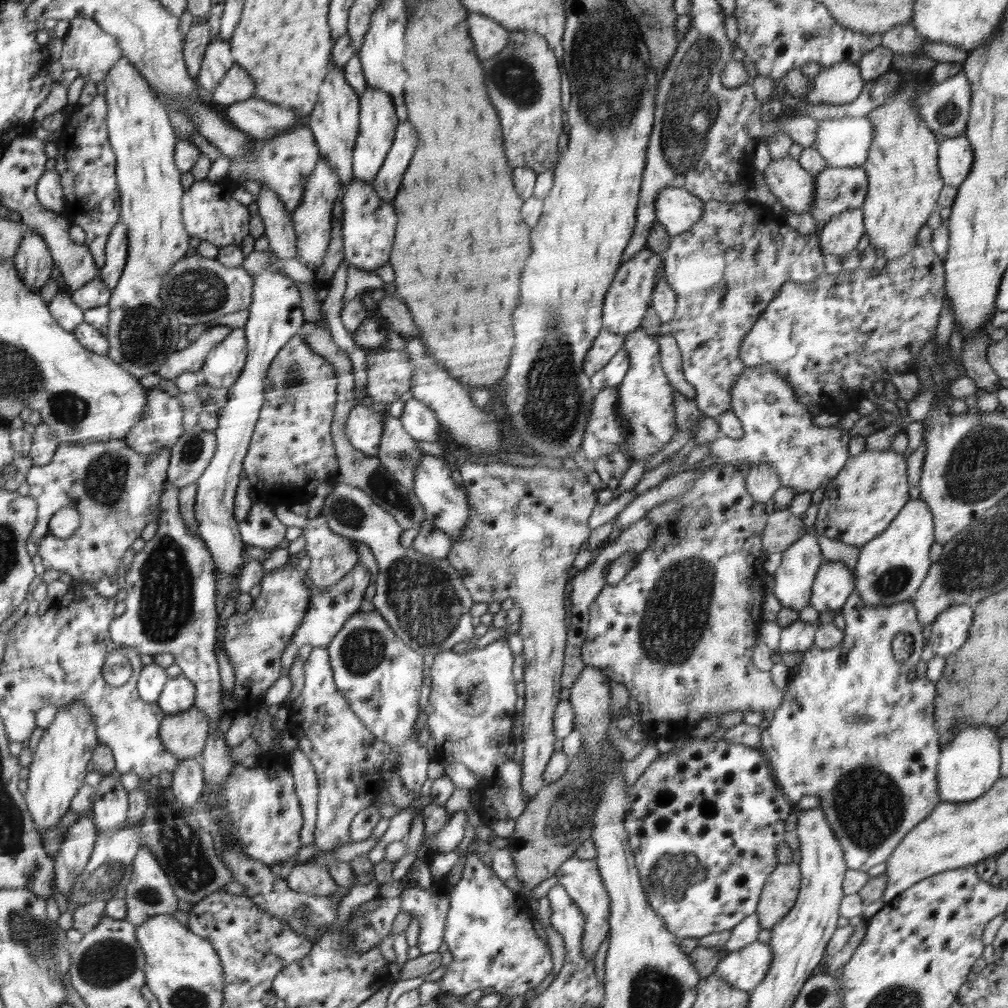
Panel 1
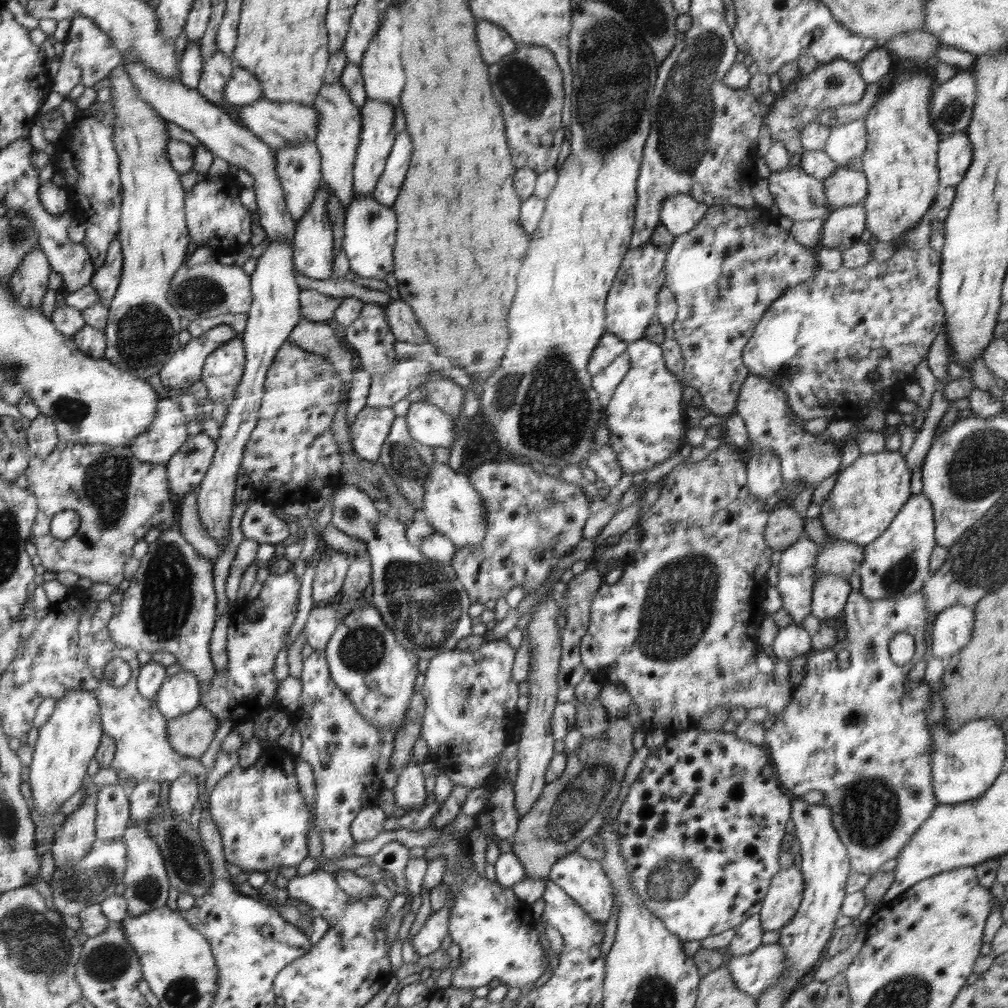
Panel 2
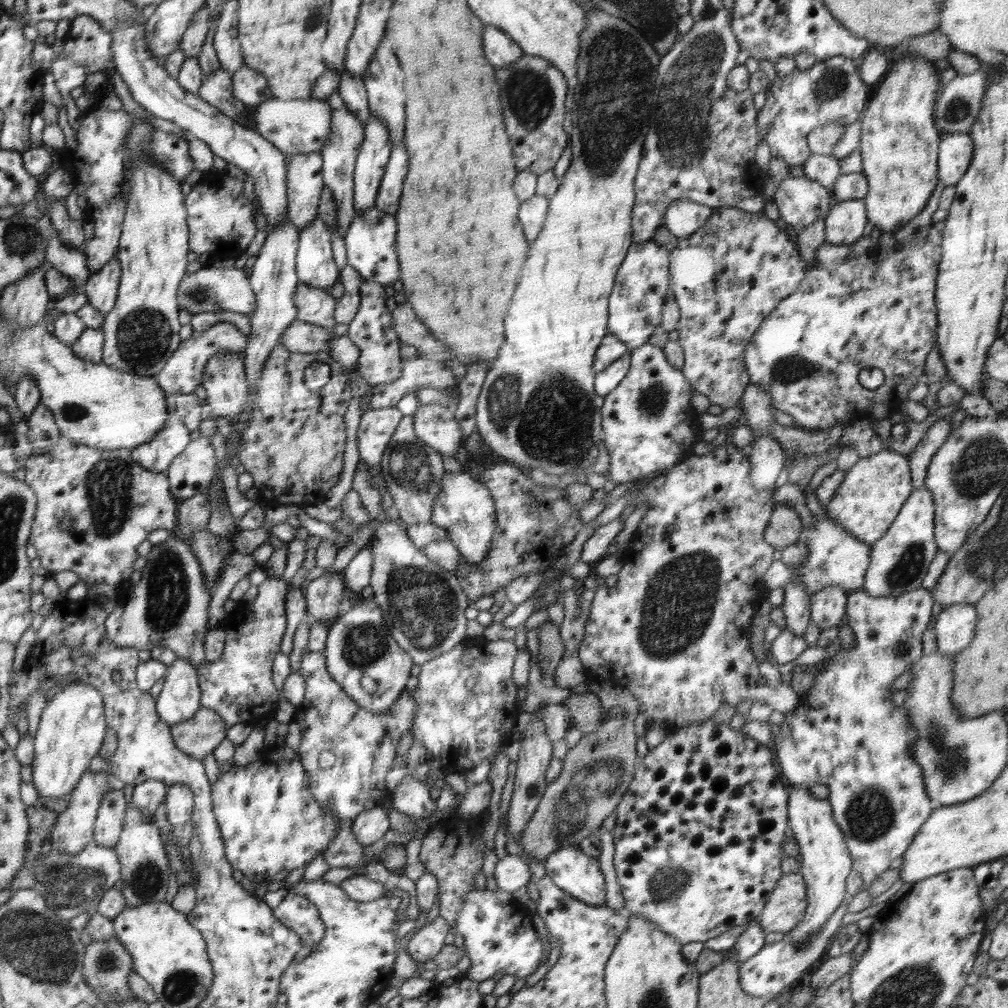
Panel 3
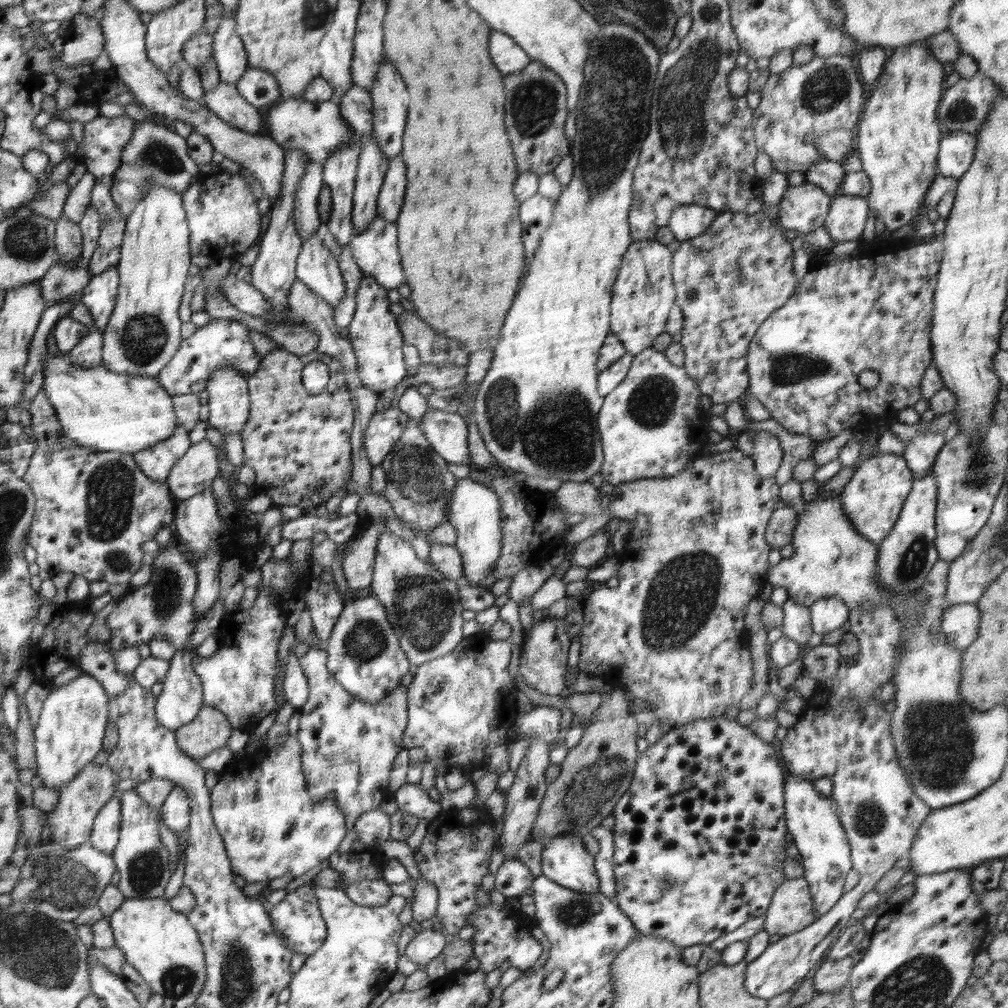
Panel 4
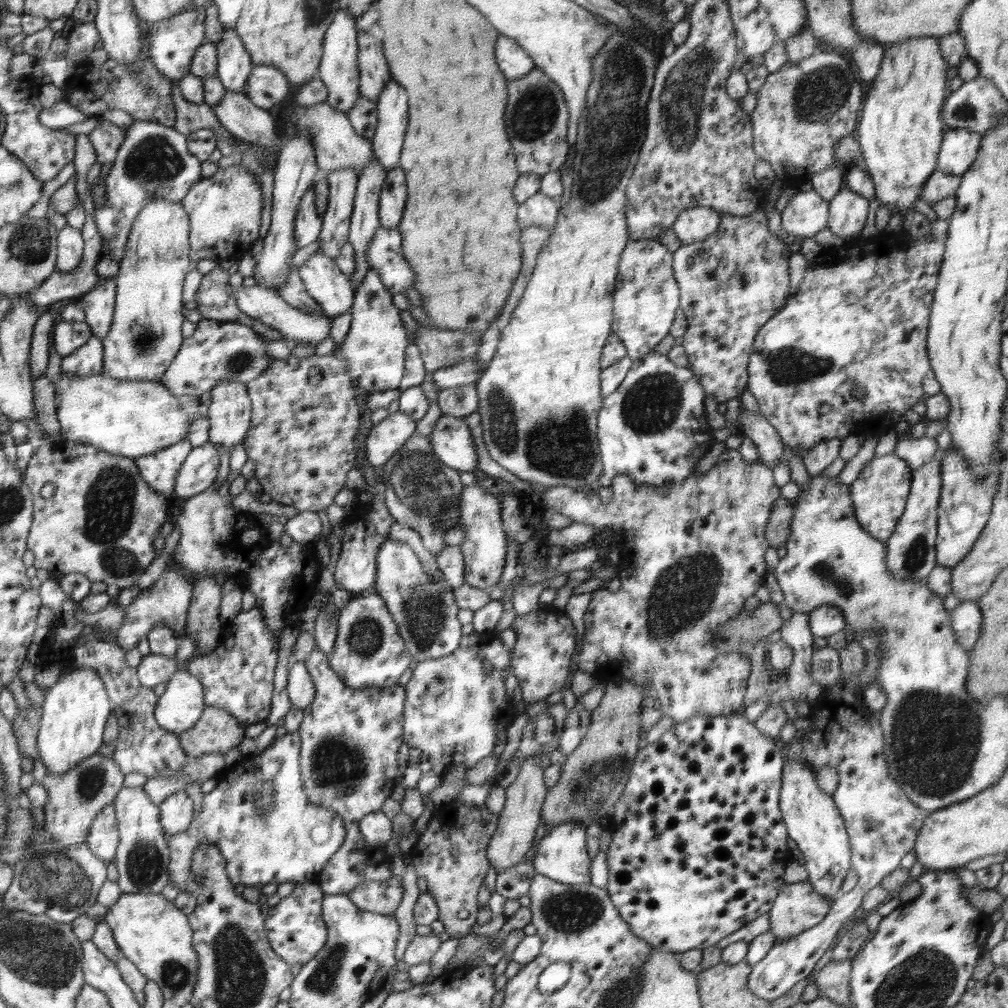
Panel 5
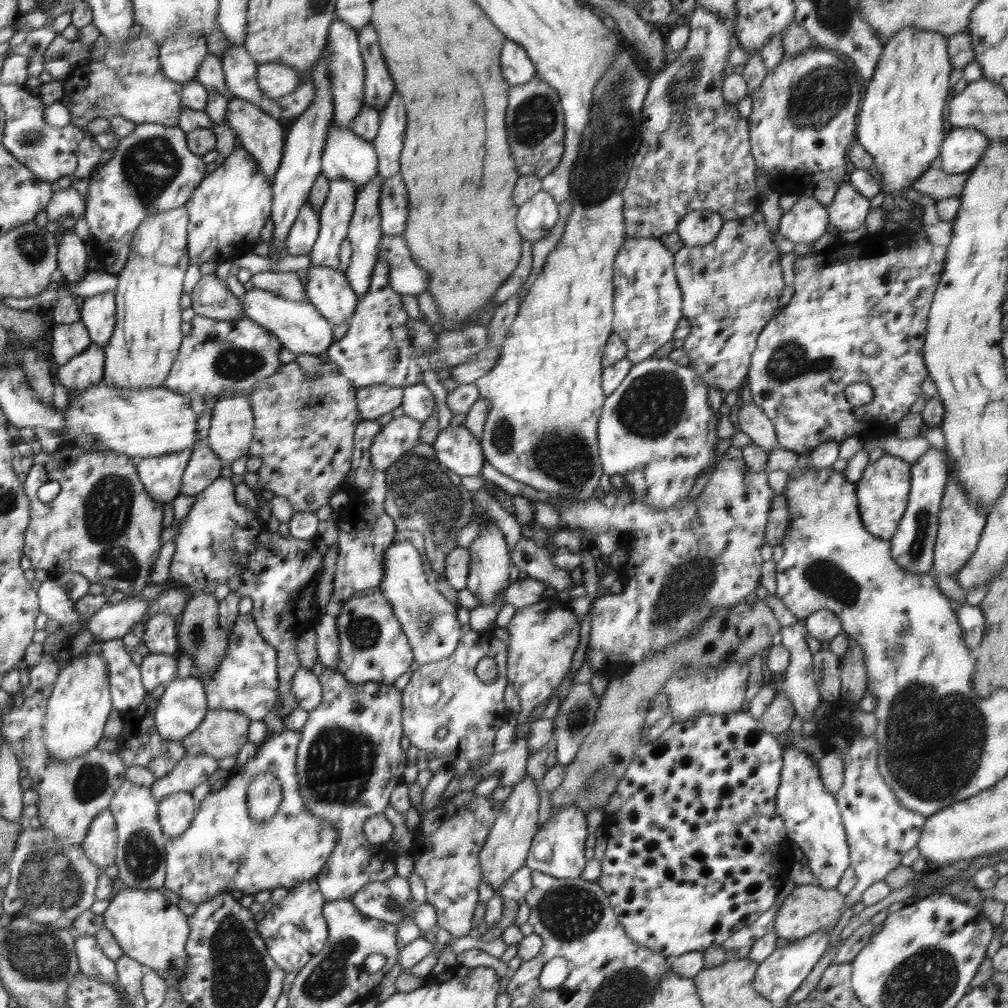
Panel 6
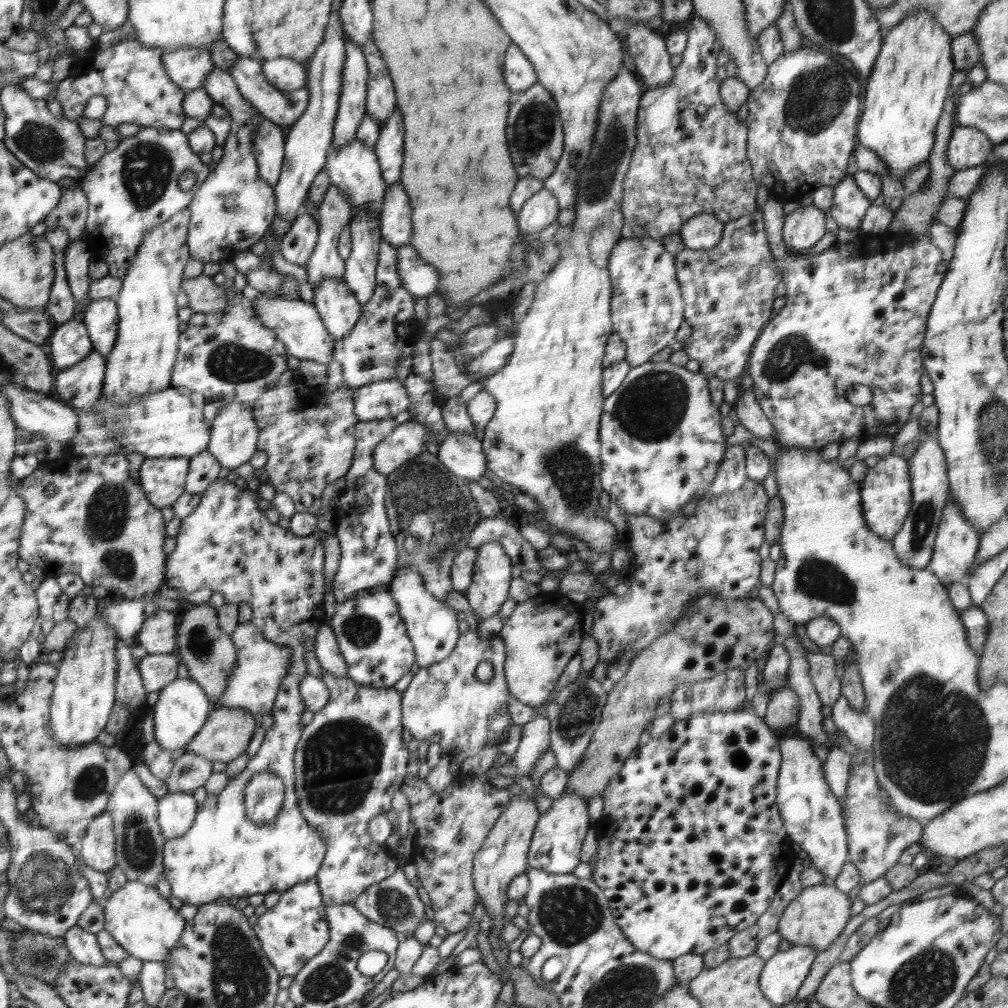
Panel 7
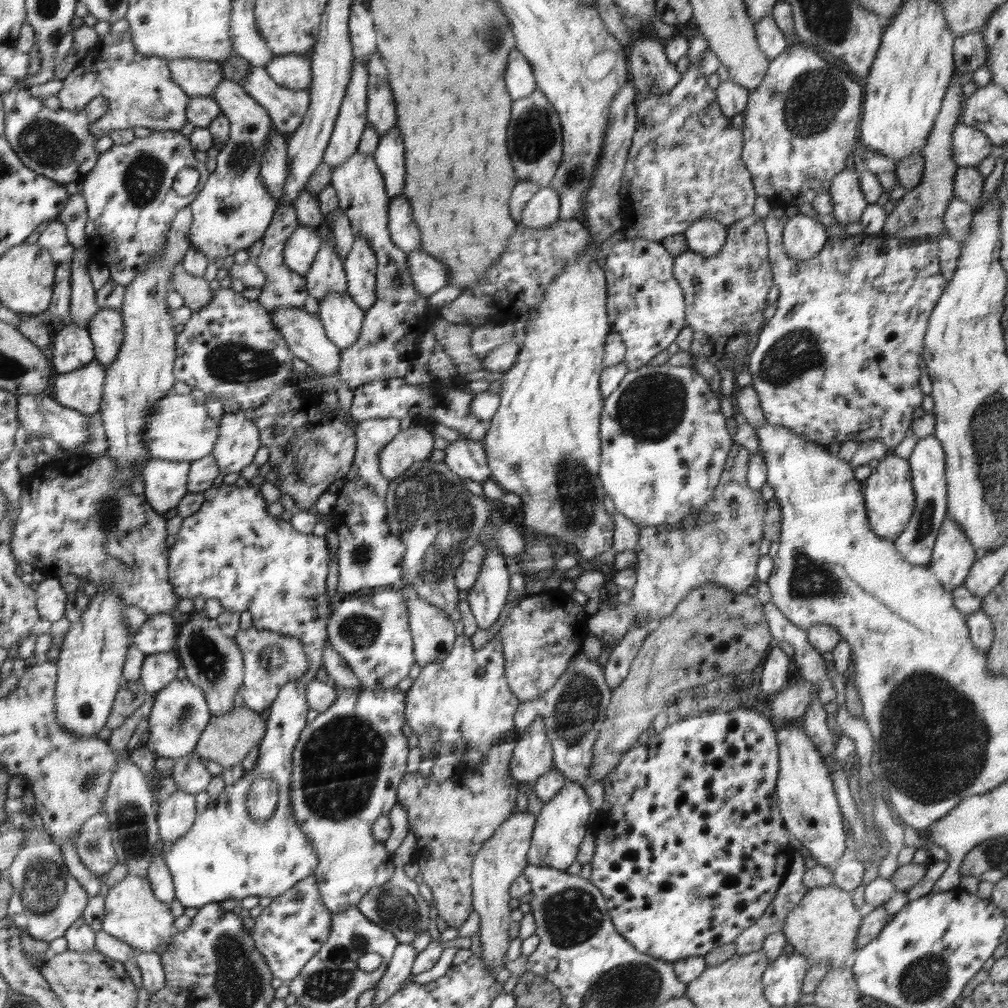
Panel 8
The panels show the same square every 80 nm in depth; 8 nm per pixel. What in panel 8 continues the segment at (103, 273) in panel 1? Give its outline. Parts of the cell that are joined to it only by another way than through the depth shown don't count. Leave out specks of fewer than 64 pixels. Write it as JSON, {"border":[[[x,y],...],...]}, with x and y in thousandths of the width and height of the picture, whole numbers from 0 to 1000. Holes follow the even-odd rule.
{"border":[[[99,306],[99,309],[89,316],[86,326],[89,328],[90,335],[94,342],[95,358],[99,359],[99,362],[103,365],[109,364],[111,357],[117,353],[124,334],[122,328],[122,313],[119,309]]]}

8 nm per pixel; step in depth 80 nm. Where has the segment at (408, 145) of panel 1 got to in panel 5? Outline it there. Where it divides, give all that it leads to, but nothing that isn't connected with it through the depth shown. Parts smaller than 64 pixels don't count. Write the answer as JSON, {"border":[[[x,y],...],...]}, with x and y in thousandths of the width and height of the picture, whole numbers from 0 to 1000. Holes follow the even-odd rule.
{"border":[[[394,165],[384,170],[384,176],[376,198],[376,221],[383,227],[394,227],[403,202],[401,171]]]}

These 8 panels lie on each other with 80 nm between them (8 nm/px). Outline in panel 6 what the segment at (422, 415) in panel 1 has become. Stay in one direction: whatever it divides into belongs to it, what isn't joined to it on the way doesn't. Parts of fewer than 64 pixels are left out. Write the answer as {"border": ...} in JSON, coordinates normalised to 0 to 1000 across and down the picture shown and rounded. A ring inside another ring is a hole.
{"border":[[[447,420],[434,431],[432,444],[435,456],[441,460],[448,468],[454,472],[475,472],[481,457],[479,444],[477,443],[477,436],[469,432],[460,422],[453,421],[448,423]]]}

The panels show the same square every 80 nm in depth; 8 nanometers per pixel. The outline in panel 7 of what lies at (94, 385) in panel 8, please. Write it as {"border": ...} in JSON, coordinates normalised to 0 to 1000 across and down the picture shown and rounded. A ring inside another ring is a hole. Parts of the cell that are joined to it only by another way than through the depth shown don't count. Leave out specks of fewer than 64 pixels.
{"border":[[[92,348],[83,358],[57,369],[56,389],[64,402],[76,406],[91,406],[102,389],[106,355]]]}

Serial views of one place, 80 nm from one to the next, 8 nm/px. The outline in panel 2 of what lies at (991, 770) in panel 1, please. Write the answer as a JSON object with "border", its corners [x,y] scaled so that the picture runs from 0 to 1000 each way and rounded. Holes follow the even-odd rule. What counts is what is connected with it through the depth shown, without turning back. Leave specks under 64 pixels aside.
{"border":[[[932,676],[925,678],[922,690],[921,717],[925,720],[927,728],[927,742],[925,742],[925,783],[929,797],[944,799],[958,794],[970,792],[980,785],[980,782],[996,766],[998,760],[997,727],[992,719],[984,712],[960,716],[948,726],[938,726],[937,716],[937,695],[932,688]]]}

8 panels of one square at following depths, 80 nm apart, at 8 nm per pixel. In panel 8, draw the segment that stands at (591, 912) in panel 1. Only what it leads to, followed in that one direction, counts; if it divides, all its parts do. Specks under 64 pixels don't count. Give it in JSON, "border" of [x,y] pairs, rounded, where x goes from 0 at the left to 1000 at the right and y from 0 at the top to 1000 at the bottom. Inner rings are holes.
{"border":[[[564,776],[547,795],[539,797],[539,801],[532,810],[532,817],[528,826],[524,857],[545,859],[557,864],[570,859],[570,852],[580,829],[583,817],[588,813],[585,795],[581,785],[572,777]]]}

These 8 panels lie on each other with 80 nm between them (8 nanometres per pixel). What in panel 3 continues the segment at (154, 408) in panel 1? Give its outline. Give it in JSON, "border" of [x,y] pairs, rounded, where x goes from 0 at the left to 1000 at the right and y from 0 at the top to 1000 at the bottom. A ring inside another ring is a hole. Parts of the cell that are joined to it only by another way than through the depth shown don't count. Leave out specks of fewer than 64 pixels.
{"border":[[[192,390],[188,391],[164,391],[166,411],[166,421],[151,438],[144,438],[142,441],[131,445],[131,454],[138,461],[145,463],[147,466],[163,469],[167,466],[174,456],[186,441],[188,440],[188,430],[196,426],[196,422],[200,419],[198,414],[199,399]]]}

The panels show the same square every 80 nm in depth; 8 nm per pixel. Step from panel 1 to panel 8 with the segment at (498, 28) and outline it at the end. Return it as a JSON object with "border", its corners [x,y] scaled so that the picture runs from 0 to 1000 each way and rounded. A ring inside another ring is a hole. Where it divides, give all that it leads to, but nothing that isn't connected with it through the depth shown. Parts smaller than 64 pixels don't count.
{"border":[[[510,49],[504,56],[504,69],[502,69],[502,87],[508,99],[522,97],[533,87],[528,64],[514,50]]]}

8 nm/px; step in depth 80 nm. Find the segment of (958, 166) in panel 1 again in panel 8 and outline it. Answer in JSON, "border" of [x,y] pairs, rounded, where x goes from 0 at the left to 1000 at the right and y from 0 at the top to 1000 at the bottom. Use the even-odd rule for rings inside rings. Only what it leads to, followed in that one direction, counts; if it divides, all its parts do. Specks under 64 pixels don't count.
{"border":[[[952,121],[944,136],[945,158],[949,164],[967,164],[984,149],[984,141],[968,126]]]}

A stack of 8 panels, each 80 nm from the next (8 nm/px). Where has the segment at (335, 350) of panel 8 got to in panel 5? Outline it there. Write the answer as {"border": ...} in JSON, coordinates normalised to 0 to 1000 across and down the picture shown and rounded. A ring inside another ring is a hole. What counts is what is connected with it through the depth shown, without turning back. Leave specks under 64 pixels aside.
{"border":[[[255,282],[249,284],[249,286],[242,286],[240,283],[236,287],[230,287],[230,292],[239,310],[257,317],[268,325],[278,327],[283,337],[309,341],[313,345],[326,332],[326,315],[317,311],[306,311],[302,308],[296,308],[285,302],[277,292],[274,292],[274,289],[266,288],[260,283]]]}

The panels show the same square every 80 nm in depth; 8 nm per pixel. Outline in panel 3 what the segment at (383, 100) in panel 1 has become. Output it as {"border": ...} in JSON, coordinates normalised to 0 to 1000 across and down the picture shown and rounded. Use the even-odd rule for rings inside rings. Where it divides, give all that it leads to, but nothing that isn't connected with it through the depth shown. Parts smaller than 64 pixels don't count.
{"border":[[[372,113],[366,115],[361,127],[362,136],[350,171],[350,203],[353,211],[372,204],[389,148],[384,125]]]}

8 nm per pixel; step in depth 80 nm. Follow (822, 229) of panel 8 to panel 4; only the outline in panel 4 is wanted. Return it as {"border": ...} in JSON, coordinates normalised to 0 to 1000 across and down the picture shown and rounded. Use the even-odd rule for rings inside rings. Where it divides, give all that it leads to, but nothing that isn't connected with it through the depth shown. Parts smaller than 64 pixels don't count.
{"border":[[[798,181],[797,184],[782,184],[774,198],[773,224],[782,233],[806,230],[816,224],[820,215],[826,195],[821,194],[813,185]]]}

